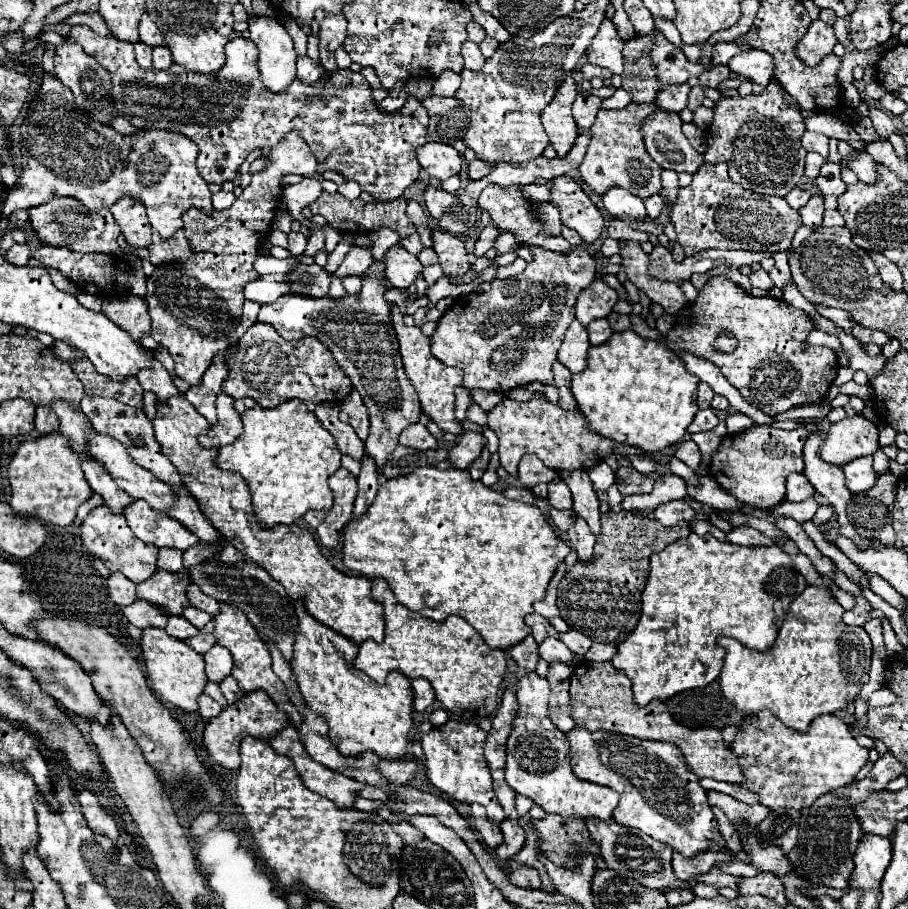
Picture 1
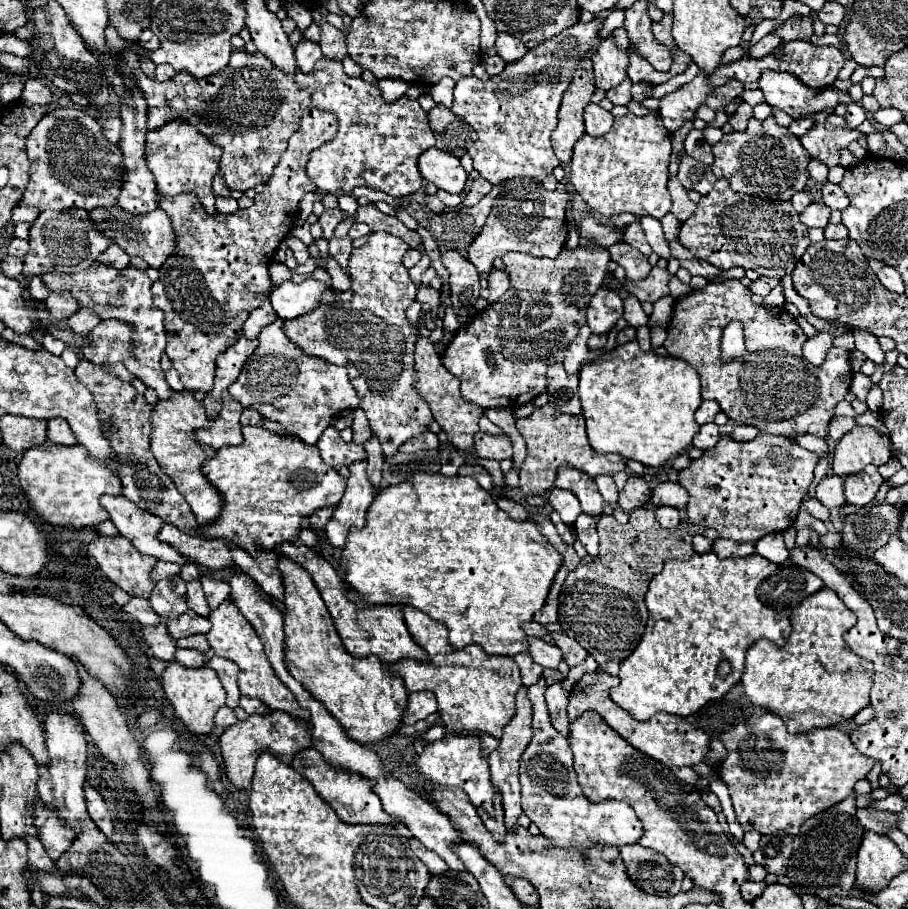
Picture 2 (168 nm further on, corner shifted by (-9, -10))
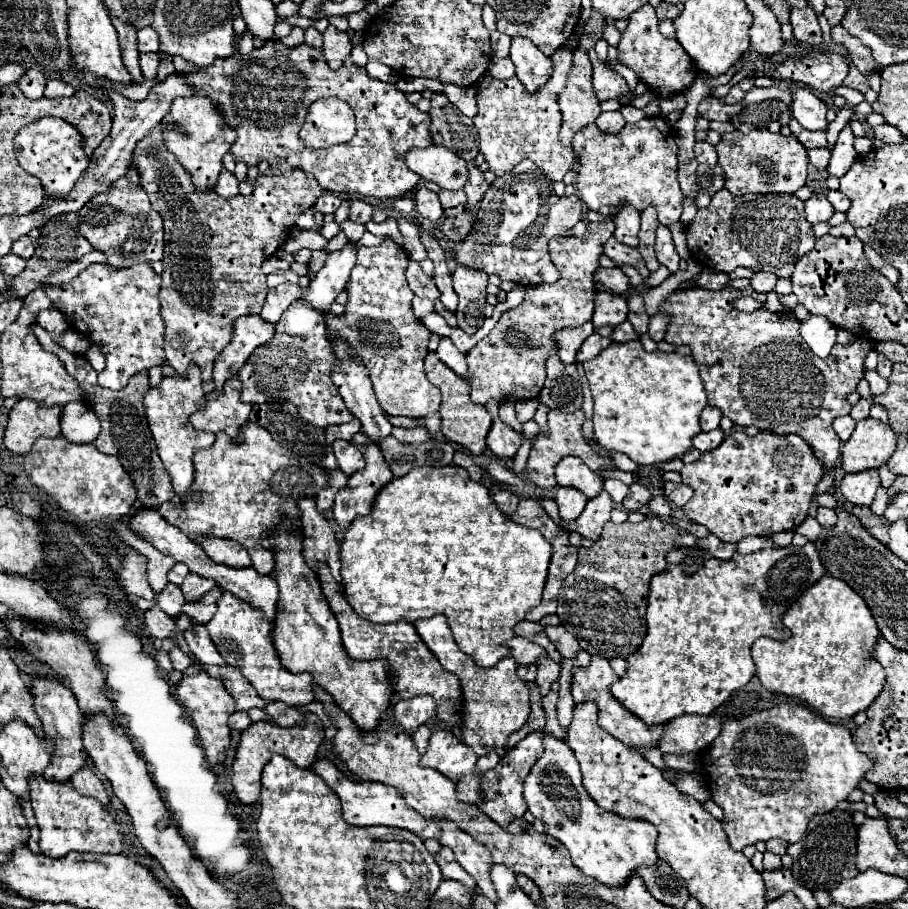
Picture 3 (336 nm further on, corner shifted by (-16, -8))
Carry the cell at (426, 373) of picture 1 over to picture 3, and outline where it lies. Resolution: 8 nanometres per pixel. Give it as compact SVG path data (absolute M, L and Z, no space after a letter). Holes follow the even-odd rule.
M430 352L424 360L424 372L426 372L426 378L440 388L442 392L442 404L440 404L440 418L442 418L442 424L440 424L440 432L464 446L470 454L482 454L486 450L486 434L492 426L492 416L488 414L488 410L480 404L474 404L470 400L470 384L466 380L462 380L458 374L454 374L446 364L442 364L438 360L438 356L434 352Z

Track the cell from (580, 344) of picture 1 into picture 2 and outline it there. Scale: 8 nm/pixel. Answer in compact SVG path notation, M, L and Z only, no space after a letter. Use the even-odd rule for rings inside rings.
M583 326L577 334L577 338L569 344L569 350L565 352L565 370L567 374L579 374L581 366L587 364L587 358L589 358L589 346L587 346L587 340L591 336L591 330L589 326Z

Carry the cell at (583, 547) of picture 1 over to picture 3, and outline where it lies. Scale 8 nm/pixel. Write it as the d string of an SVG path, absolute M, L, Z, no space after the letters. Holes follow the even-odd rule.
M602 490L600 496L588 500L582 516L578 516L574 522L560 522L560 526L564 530L578 532L588 540L598 540L604 524L610 520L610 510L612 510L612 498L606 490Z

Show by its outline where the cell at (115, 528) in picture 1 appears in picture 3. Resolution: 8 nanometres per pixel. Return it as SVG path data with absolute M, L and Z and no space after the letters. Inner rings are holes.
M130 550L130 554L124 556L124 560L122 560L120 580L128 594L136 594L140 598L152 600L156 594L152 592L152 588L146 580L146 562L148 560L142 554L138 554L136 550Z

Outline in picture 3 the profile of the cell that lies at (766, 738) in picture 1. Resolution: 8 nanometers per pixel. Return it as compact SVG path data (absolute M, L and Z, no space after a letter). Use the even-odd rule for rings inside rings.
M780 704L740 720L726 722L720 736L708 746L702 758L702 770L706 774L712 800L724 810L722 828L732 850L738 852L742 852L744 846L772 838L782 838L790 844L798 842L804 836L812 816L826 814L838 802L846 800L870 768L870 758L856 748L848 728L824 722L822 716L802 704Z

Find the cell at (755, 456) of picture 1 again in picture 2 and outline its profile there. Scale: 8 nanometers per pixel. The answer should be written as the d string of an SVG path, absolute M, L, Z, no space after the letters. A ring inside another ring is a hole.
M757 434L751 442L735 442L729 436L723 436L717 446L703 452L701 458L693 460L689 468L679 472L679 484L689 492L687 516L689 522L715 528L721 538L729 538L735 542L755 542L769 532L783 532L793 526L799 506L813 482L813 468L819 456L801 448L787 436L773 434Z

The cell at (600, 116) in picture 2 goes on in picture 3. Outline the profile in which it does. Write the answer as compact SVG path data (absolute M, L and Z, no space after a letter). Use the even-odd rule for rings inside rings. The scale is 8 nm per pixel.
M602 112L598 118L596 118L596 126L602 130L602 132L608 132L608 134L616 134L624 128L624 118L620 112Z

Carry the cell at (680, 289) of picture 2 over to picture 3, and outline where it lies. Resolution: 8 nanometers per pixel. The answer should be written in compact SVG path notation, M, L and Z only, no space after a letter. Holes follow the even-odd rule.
M660 226L658 228L658 236L656 236L656 244L654 244L654 250L656 250L656 258L660 264L664 264L672 274L678 272L678 262L680 262L680 256L674 248L674 242L672 242L672 234L666 226Z

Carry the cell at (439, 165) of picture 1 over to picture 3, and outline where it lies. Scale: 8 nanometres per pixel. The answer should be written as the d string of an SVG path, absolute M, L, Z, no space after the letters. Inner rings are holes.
M432 144L428 148L410 148L404 162L422 180L432 180L444 190L460 190L468 178L466 160L444 146Z

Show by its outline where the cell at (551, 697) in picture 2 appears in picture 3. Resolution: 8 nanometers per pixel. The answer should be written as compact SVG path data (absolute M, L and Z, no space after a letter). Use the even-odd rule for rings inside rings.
M548 692L548 694L542 698L542 708L544 708L548 720L556 718L556 700L558 700L558 694L556 694L556 692Z

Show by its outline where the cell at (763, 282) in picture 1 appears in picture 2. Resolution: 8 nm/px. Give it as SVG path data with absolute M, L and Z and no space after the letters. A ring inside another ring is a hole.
M761 276L759 280L755 280L755 282L751 284L751 292L753 292L753 294L759 294L759 296L767 296L777 284L779 284L779 278Z

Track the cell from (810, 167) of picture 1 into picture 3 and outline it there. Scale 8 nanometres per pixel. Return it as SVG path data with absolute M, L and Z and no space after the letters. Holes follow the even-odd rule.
M816 148L816 150L808 150L808 158L810 164L818 170L826 170L828 160L830 160L830 150L828 148Z

